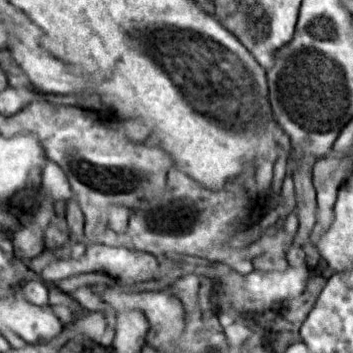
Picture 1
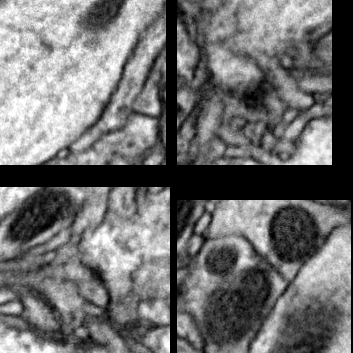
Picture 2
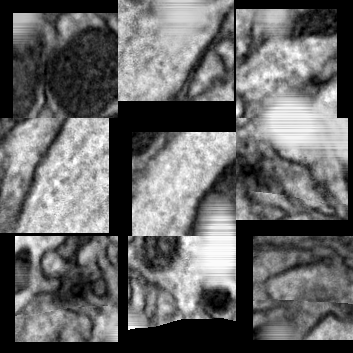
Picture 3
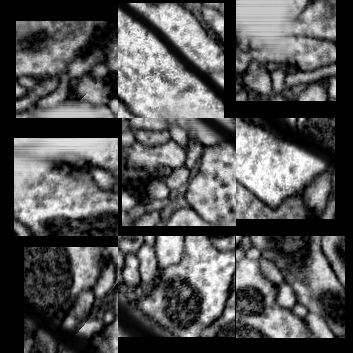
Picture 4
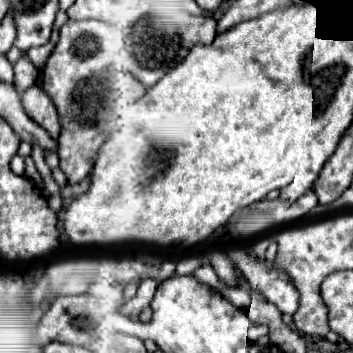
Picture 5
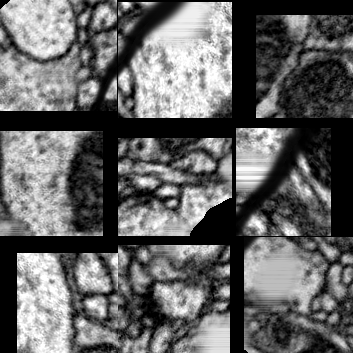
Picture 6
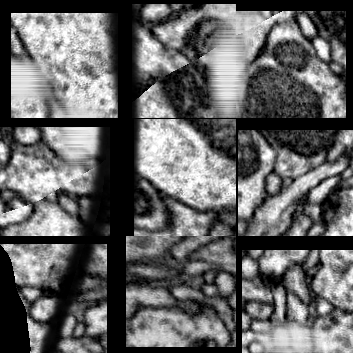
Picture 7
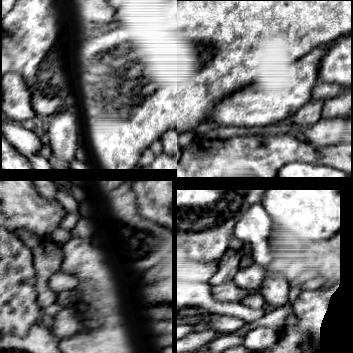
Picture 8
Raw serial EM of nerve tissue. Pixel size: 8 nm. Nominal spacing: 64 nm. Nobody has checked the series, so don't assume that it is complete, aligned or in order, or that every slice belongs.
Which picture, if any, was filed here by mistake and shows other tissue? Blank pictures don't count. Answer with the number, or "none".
none

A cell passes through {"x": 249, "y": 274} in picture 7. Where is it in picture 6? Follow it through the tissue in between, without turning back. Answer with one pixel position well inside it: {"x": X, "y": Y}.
{"x": 141, "y": 283}

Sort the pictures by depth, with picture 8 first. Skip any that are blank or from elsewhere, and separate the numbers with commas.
8, 1, 4, 3, 7, 6, 2, 5

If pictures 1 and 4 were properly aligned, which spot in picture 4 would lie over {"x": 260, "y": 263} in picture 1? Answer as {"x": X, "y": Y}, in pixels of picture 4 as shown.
{"x": 141, "y": 132}

